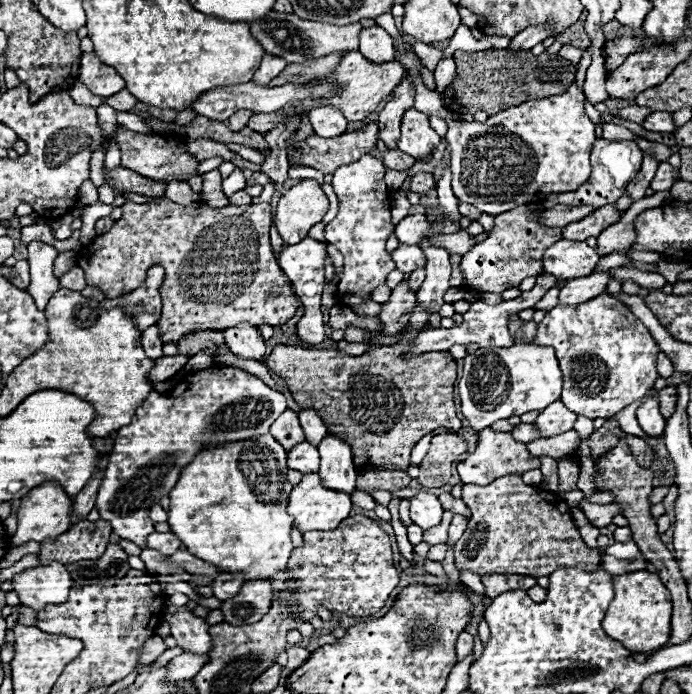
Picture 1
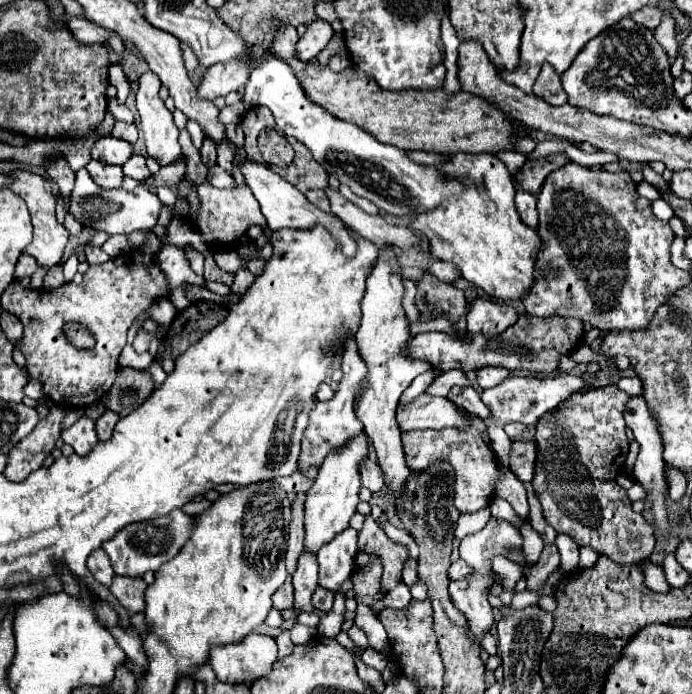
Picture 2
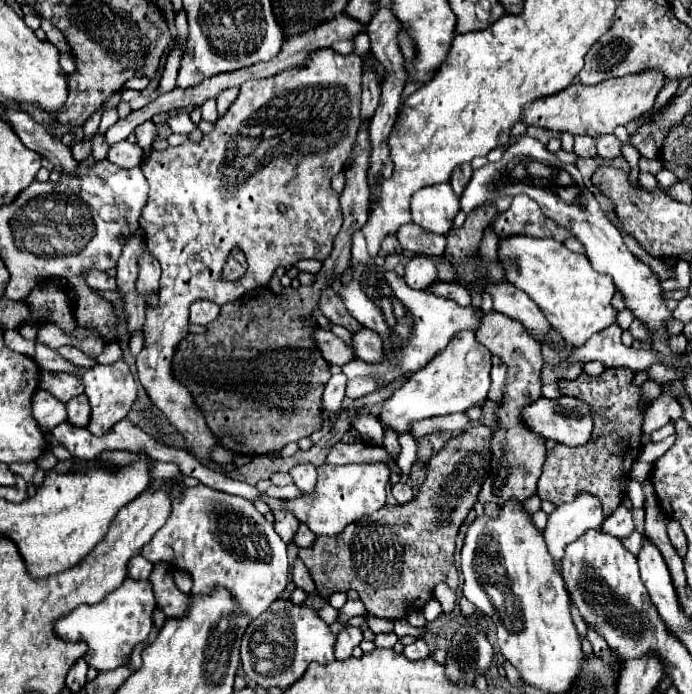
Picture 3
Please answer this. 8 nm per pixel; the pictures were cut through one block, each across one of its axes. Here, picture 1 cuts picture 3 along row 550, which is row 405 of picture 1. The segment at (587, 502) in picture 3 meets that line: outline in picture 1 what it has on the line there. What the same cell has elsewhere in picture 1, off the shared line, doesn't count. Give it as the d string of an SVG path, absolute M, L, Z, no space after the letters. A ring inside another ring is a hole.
M556 400L554 404L550 404L548 408L540 412L534 426L538 428L542 438L552 438L552 436L572 430L574 422L576 422L576 414L570 412L560 400Z

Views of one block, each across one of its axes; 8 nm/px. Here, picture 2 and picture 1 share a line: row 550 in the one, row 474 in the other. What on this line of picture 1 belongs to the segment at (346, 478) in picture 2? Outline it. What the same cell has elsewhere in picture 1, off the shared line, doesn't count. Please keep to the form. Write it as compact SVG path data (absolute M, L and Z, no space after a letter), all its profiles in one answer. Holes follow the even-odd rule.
M318 474L302 476L300 484L290 492L288 508L294 516L294 526L302 534L308 530L334 530L348 518L352 500L348 494L328 490L320 484Z

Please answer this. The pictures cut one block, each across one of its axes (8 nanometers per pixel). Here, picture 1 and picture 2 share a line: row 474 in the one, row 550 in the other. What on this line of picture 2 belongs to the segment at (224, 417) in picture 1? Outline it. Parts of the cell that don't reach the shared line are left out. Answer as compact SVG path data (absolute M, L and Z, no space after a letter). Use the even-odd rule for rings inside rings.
M176 508L168 516L124 526L110 540L106 540L106 544L102 544L102 548L110 556L112 568L118 576L138 578L138 576L144 576L144 572L148 572L148 570L156 572L162 564L170 562L180 552L180 548L186 544L186 540L190 538L192 526L194 526L194 518L184 514L180 508Z

